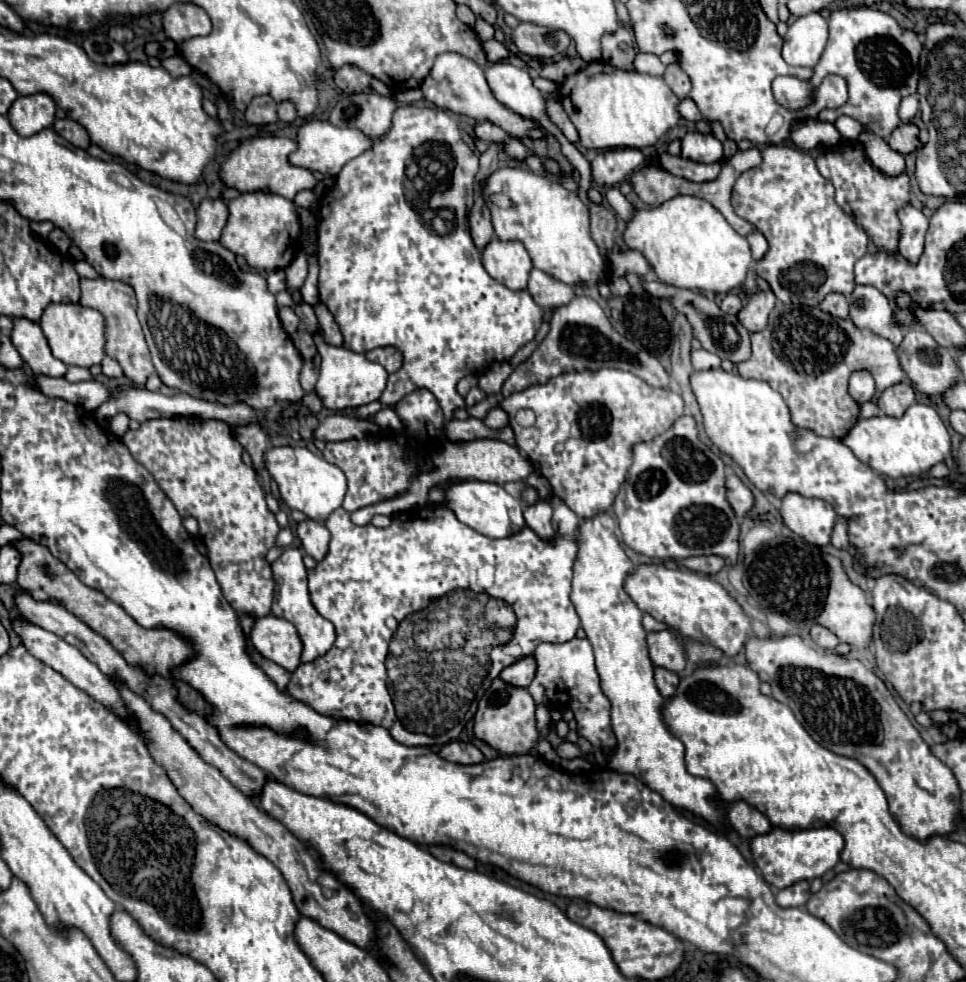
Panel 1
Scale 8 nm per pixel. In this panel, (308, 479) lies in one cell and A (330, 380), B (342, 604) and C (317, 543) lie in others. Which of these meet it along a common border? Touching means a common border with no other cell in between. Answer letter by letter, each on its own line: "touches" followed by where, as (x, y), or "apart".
A: apart
B: touches (332, 512)
C: touches (315, 520)

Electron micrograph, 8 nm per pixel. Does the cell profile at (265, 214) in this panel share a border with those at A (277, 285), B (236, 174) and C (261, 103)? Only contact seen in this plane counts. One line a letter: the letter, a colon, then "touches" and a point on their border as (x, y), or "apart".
A: touches (275, 270)
B: touches (270, 192)
C: apart

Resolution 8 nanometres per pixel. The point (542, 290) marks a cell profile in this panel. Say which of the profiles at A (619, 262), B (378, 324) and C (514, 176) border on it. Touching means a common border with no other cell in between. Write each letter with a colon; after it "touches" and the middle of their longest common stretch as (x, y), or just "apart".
A: apart
B: touches (534, 299)
C: touches (553, 276)

